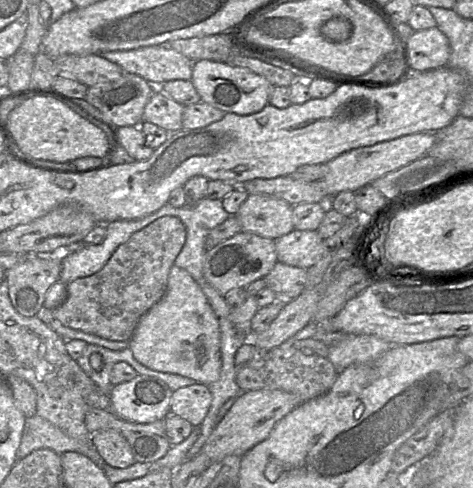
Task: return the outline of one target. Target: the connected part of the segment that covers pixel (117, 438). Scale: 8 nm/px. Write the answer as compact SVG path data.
M104 429L91 435L91 440L103 460L115 468L127 468L135 462L125 437L114 429Z

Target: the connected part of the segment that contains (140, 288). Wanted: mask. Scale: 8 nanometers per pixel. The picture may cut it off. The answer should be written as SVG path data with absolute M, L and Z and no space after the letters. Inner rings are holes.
M179 218L156 219L120 245L99 272L67 284L67 299L52 310L54 318L75 330L112 341L129 341L140 318L163 297L169 271L185 239L186 229Z

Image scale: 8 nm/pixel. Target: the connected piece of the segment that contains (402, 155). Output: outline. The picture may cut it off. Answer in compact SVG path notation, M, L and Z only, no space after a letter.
M433 132L416 133L359 147L339 155L327 163L327 173L322 179L326 185L327 196L331 197L341 191L355 192L385 174L422 158L434 146L436 139L437 135Z

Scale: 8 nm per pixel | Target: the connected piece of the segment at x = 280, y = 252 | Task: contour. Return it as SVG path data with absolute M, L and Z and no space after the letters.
M292 230L275 240L277 262L307 270L320 259L323 242L317 230Z

